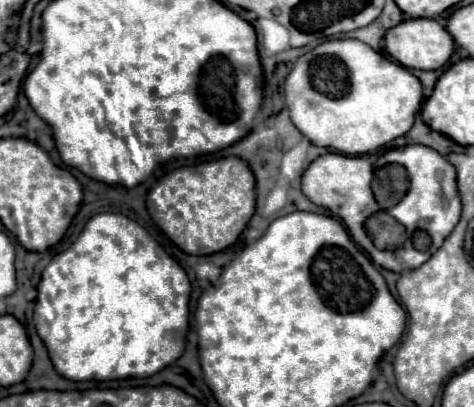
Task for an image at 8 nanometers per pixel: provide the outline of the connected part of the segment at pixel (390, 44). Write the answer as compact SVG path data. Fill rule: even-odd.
M406 19L392 27L384 37L386 53L408 69L440 69L454 53L452 35L436 19Z

